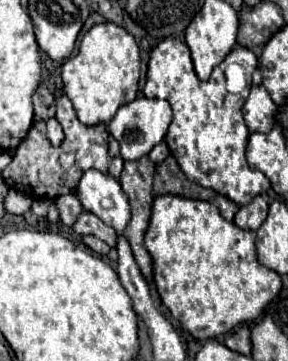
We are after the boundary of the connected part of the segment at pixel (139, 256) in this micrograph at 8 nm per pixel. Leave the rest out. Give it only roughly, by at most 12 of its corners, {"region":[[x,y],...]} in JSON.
{"region":[[124,161],[120,185],[132,205],[124,235],[144,277],[152,259],[144,233],[154,201],[154,163]]}

